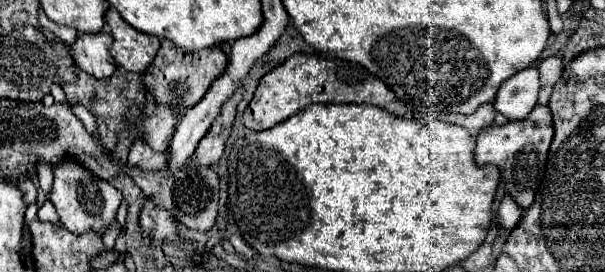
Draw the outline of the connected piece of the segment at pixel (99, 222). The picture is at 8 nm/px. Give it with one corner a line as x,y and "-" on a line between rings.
65,161
63,165
55,167
53,173
55,173
55,179
51,189
51,201
59,213
63,227
73,235
83,235
85,231
97,231
97,235
103,237
103,233
115,221
117,209
123,201
121,191
117,191
115,187
111,187
107,181
99,179
91,171
83,169
75,161

